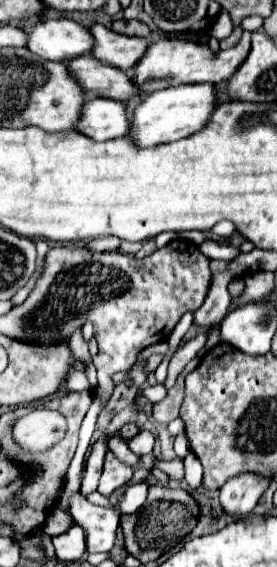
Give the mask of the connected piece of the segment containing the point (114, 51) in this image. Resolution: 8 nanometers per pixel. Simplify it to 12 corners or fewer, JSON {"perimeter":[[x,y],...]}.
{"perimeter":[[103,24],[93,56],[121,70],[141,60],[153,38],[117,34]]}

